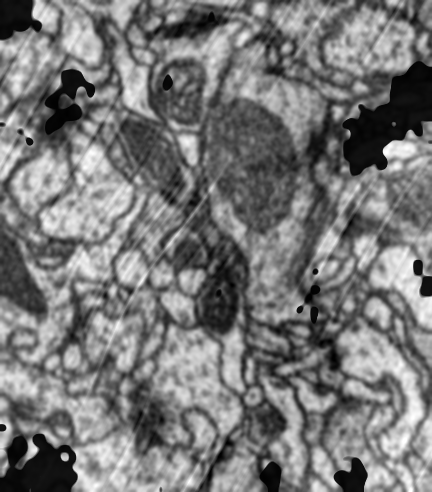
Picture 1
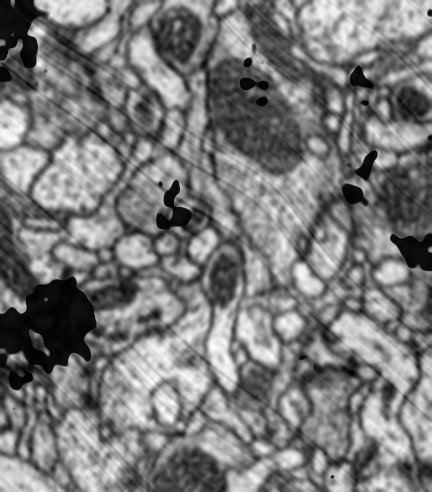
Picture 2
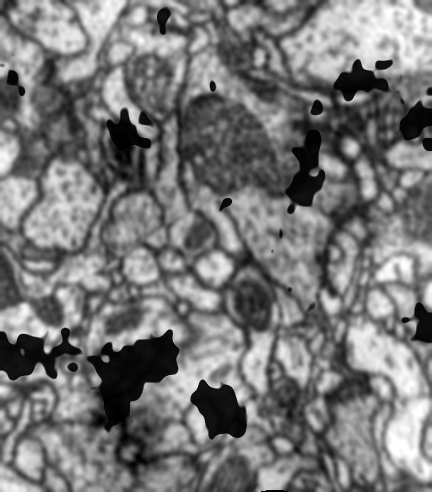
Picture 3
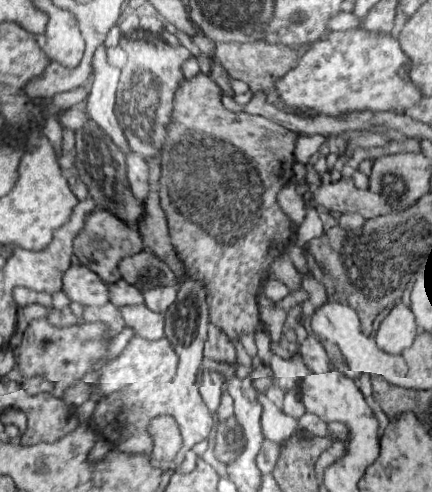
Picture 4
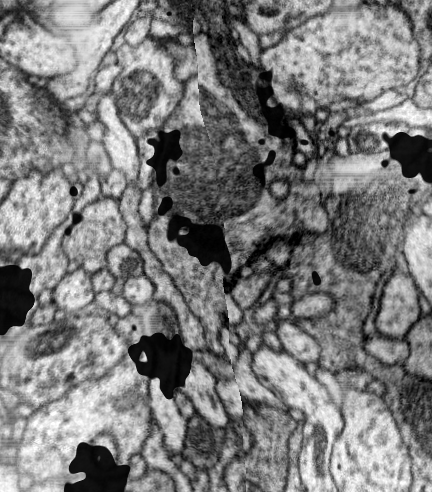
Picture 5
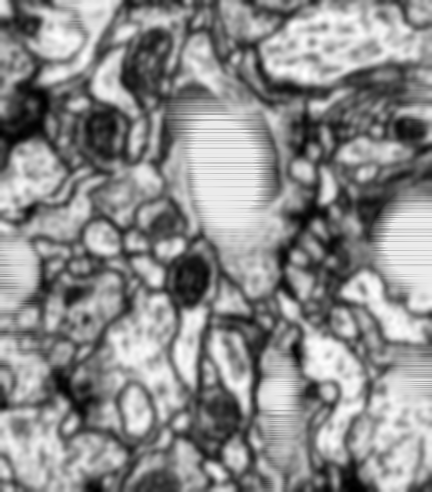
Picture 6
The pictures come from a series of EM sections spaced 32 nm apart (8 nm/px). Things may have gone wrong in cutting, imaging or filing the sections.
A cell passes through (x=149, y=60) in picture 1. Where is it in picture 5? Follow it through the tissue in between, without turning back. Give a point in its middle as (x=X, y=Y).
(x=108, y=75)

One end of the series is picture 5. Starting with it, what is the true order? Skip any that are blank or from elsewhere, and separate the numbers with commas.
5, 2, 3, 6, 4, 1

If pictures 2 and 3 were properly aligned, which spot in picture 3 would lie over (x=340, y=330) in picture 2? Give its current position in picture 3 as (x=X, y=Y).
(x=352, y=340)

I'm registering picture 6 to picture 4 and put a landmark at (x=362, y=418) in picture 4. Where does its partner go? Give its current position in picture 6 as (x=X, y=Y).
(x=353, y=375)

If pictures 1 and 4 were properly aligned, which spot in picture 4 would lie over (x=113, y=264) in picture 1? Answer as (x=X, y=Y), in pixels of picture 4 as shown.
(x=60, y=276)

